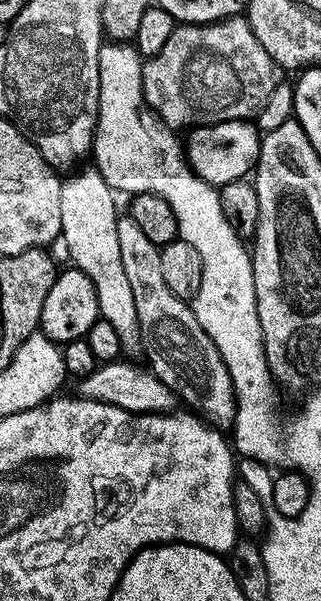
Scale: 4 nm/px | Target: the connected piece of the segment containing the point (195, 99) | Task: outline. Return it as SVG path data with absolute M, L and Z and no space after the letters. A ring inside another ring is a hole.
M247 19L218 24L180 24L162 52L144 65L144 103L173 130L207 128L210 124L251 121L282 83L281 69L266 54Z

